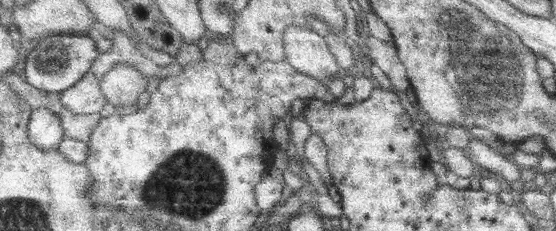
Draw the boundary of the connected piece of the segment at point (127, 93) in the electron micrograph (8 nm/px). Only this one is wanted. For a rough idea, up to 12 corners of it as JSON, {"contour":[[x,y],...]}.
{"contour":[[118,63],[100,82],[116,109],[136,106],[149,82],[128,63]]}

